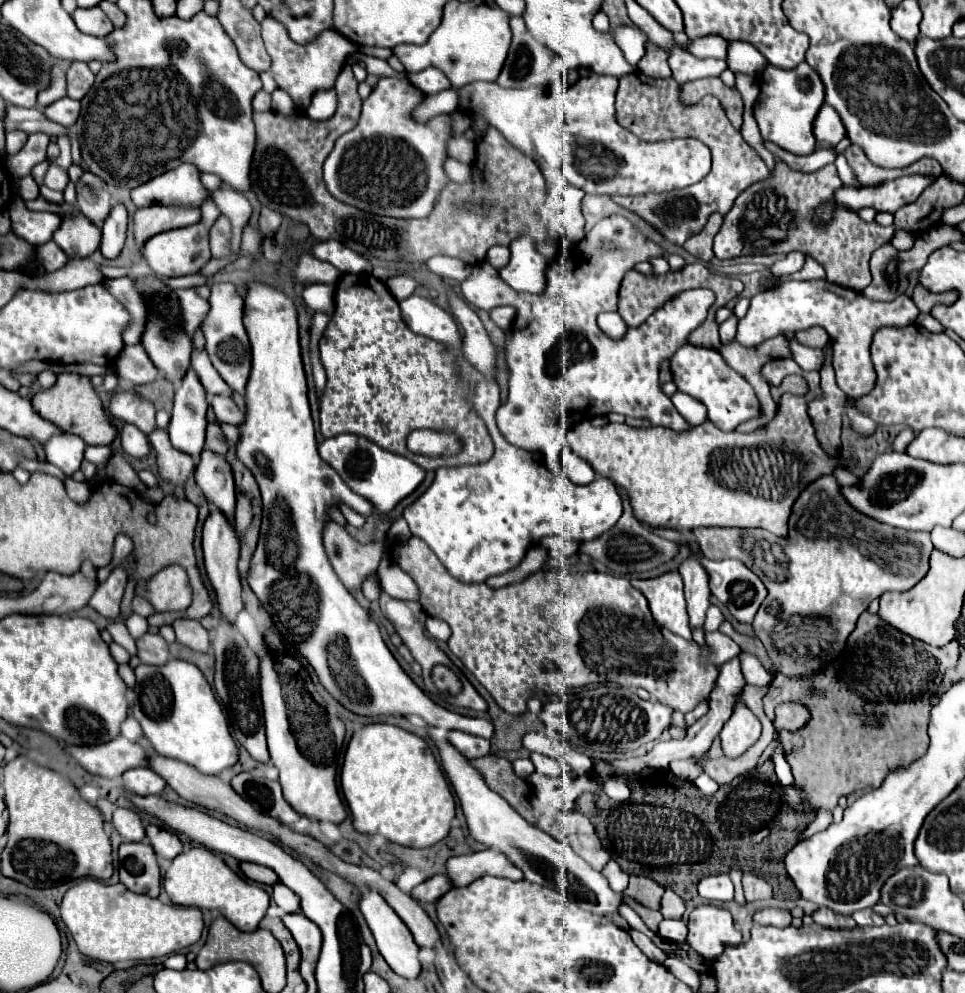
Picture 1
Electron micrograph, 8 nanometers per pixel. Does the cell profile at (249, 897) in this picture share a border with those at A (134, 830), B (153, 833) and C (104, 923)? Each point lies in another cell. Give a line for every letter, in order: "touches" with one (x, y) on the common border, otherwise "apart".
A: apart
B: touches (176, 856)
C: touches (190, 906)

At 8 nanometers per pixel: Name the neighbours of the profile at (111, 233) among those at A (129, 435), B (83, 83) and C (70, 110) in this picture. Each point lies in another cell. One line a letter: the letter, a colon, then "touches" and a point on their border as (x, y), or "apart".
A: apart
B: apart
C: apart

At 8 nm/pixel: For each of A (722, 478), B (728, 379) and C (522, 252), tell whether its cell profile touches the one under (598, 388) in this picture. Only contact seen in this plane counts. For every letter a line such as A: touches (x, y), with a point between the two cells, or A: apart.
A: touches (671, 430)
B: touches (677, 349)
C: touches (525, 292)

